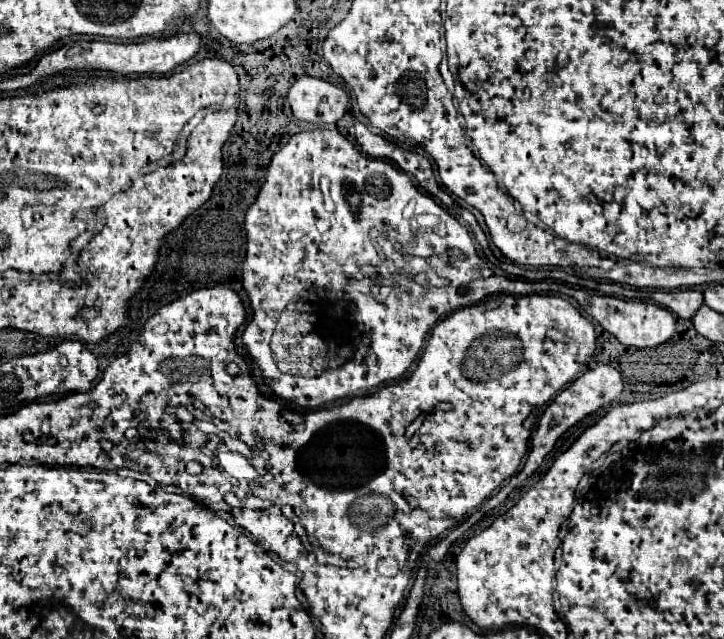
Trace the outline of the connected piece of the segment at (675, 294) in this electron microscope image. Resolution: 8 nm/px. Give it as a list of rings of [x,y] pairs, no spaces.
[[[679,289],[679,291],[655,291],[651,299],[673,313],[677,313],[681,319],[691,319],[697,309],[703,305],[703,293],[699,289]]]

